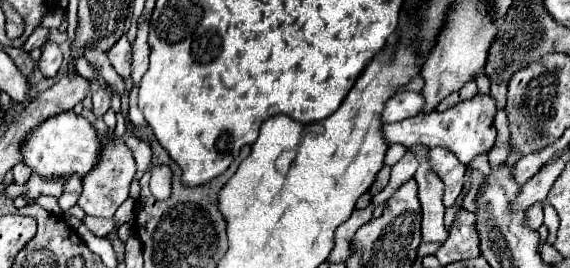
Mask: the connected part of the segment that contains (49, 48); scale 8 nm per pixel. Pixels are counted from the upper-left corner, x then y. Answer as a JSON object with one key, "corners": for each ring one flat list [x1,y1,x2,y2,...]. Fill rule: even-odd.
{"corners":[[50,38,42,44,42,56,38,62,38,68,42,72,44,78,52,78,58,74,60,66,62,66,62,50,56,42,50,42]]}

